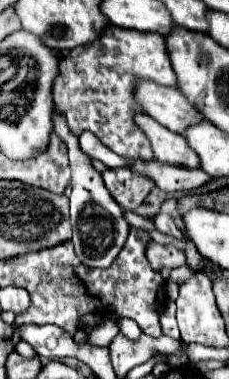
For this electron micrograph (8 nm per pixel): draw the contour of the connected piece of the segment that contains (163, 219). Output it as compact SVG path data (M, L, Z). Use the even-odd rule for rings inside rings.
M157 214L157 218L153 220L159 232L174 232L174 235L183 235L182 232L175 226L173 218L169 214Z

